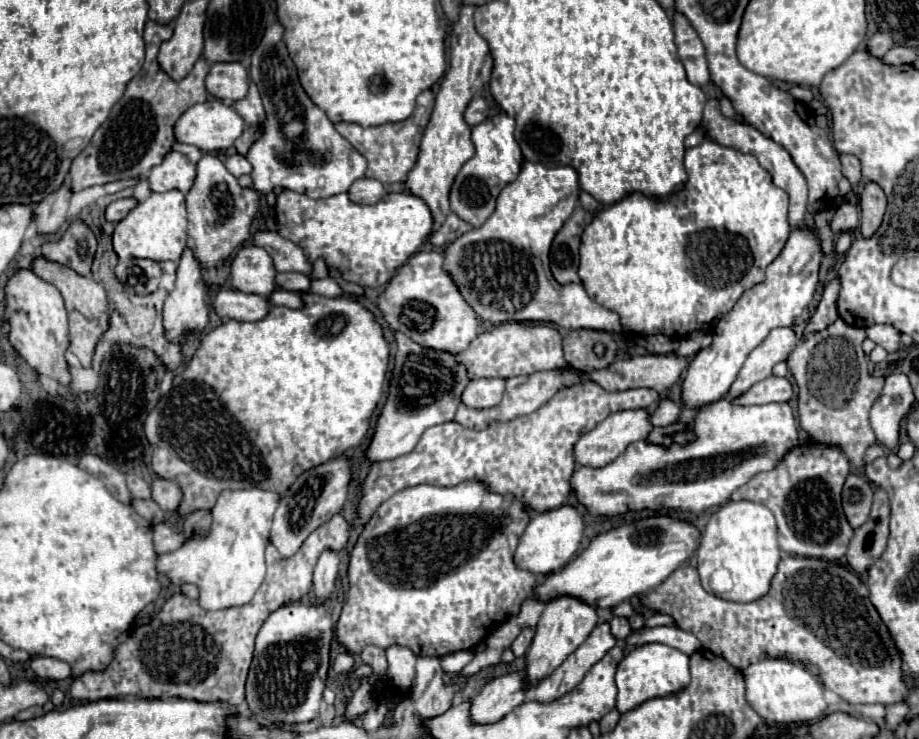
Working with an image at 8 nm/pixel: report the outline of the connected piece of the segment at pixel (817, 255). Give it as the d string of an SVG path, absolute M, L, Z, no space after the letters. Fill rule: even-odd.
M803 224L801 228L795 228L781 250L781 254L767 266L767 276L763 284L757 284L755 288L747 290L741 300L735 304L735 308L723 316L715 328L713 344L705 350L701 350L693 362L689 364L687 376L683 380L683 410L681 420L667 428L653 428L649 442L655 444L673 444L673 442L687 442L693 440L691 424L695 418L695 412L699 406L715 402L725 398L729 392L733 380L737 378L745 358L751 354L753 348L757 348L767 334L777 326L793 326L795 318L803 314L803 310L813 300L817 282L819 282L819 266L823 260L823 248L821 238L815 228Z

